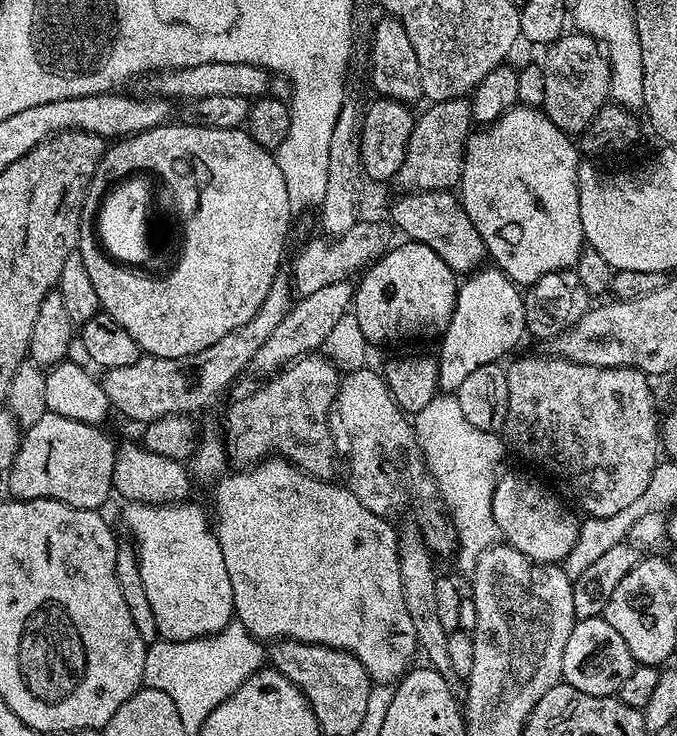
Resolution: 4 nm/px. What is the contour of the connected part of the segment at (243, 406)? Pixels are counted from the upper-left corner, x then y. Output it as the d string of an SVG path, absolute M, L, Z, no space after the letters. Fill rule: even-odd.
M309 354L292 361L288 367L265 379L268 381L258 385L249 396L234 401L224 416L224 432L222 431L229 461L236 466L251 466L265 458L283 458L295 464L303 472L309 472L311 476L332 480L336 472L336 444L332 441L331 430L328 429L328 416L330 420L341 379L337 365L333 364L327 356Z

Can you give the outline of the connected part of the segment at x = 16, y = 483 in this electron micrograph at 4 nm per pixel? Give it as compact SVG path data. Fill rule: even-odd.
M50 411L47 412L47 414L38 422L34 422L34 426L27 428L23 435L21 435L20 449L14 458L11 468L9 468L6 473L6 479L8 479L7 495L18 500L61 500L75 508L103 509L105 507L103 504L107 502L108 495L112 496L114 492L112 487L112 475L114 474L114 464L118 447L117 441L112 441L111 434L103 432L104 430L105 429L99 424L88 425L86 422L74 421L71 418L63 417L60 414L52 413Z

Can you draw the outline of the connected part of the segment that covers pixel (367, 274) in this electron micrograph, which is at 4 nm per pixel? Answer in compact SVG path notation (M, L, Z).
M400 242L388 249L371 268L367 269L359 277L360 285L357 283L354 288L354 311L358 318L358 326L362 326L362 334L366 334L369 345L388 344L391 340L408 340L411 336L420 336L425 332L428 336L439 337L444 329L448 327L450 318L454 314L454 306L456 305L456 293L458 291L457 273L450 270L450 266L446 266L446 262L442 262L442 258L438 258L438 254L434 254L434 250L430 250L430 246L418 244L415 242Z

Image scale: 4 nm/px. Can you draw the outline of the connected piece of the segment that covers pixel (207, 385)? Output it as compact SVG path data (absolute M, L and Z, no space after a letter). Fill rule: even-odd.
M282 270L274 278L274 282L270 282L270 291L266 293L262 306L258 306L258 314L254 314L250 322L238 326L238 330L230 330L226 338L218 338L214 346L181 360L144 354L131 366L107 369L103 373L102 383L111 407L116 412L120 411L122 415L129 416L132 420L142 420L141 422L164 419L172 415L188 416L202 411L244 371L249 371L254 354L262 350L266 338L274 334L274 329L281 324L282 318L286 318L293 303L292 277Z

